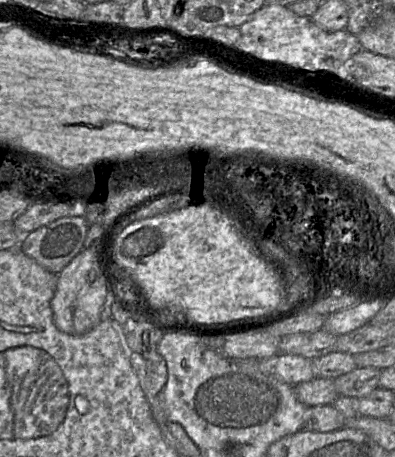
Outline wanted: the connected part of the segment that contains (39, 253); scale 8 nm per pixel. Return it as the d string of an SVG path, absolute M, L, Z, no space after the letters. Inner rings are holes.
M63 217L25 236L21 251L54 274L83 250L89 224L83 217Z

